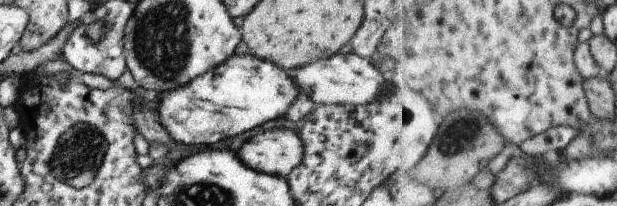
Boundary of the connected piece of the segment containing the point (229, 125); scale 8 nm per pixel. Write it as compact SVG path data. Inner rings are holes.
M234 54L222 65L195 77L190 83L176 87L174 91L160 94L154 107L157 109L155 115L158 123L168 131L174 142L186 145L212 145L224 137L246 133L254 127L260 127L268 121L283 117L298 94L298 87L287 70L278 67L275 63L262 61L252 54Z

